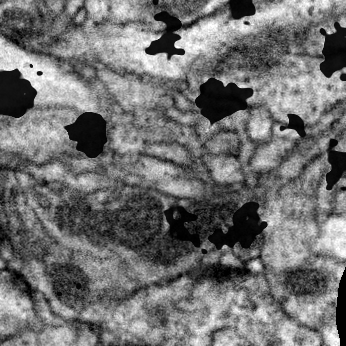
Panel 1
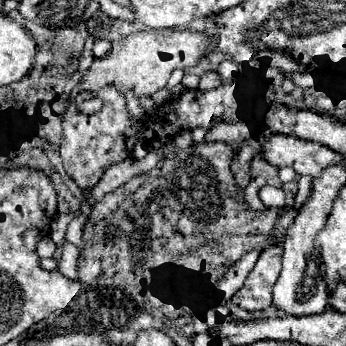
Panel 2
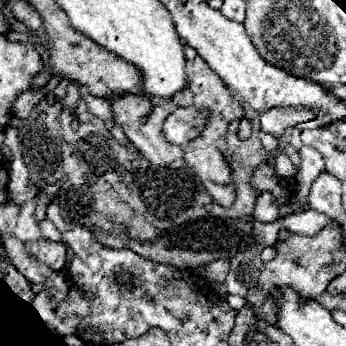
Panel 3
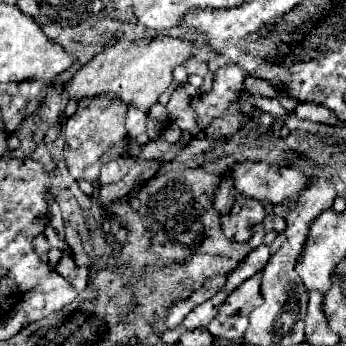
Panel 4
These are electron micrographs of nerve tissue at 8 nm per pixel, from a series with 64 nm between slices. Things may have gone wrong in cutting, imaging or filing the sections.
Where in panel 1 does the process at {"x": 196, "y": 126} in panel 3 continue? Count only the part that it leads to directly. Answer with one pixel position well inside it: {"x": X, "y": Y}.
{"x": 128, "y": 146}

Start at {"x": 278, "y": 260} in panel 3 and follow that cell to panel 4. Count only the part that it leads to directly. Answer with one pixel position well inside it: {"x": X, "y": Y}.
{"x": 333, "y": 236}

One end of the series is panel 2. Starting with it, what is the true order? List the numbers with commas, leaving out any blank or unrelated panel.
2, 4, 1, 3

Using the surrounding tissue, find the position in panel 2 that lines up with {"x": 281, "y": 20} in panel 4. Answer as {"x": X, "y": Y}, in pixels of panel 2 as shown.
{"x": 276, "y": 17}

